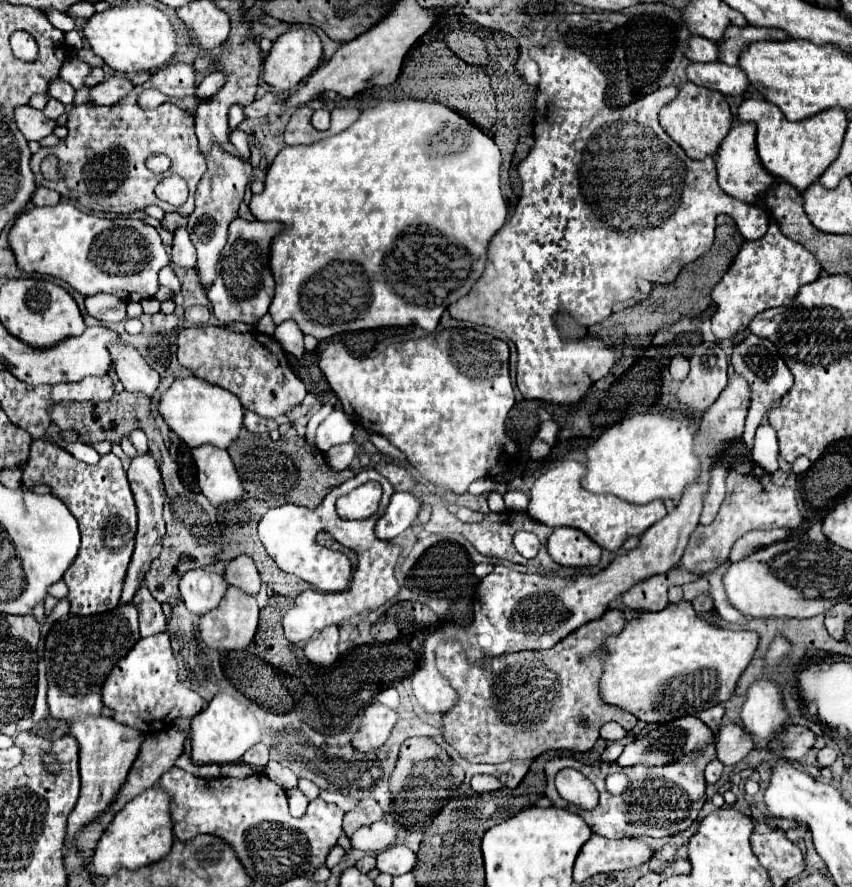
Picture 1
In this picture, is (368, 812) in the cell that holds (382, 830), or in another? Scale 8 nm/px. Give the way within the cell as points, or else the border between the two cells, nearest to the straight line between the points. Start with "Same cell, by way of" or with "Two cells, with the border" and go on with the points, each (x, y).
Two cells, with the border (350, 838), (352, 837), (352, 834), (355, 834), (361, 827), (372, 825), (373, 823), (382, 820)

